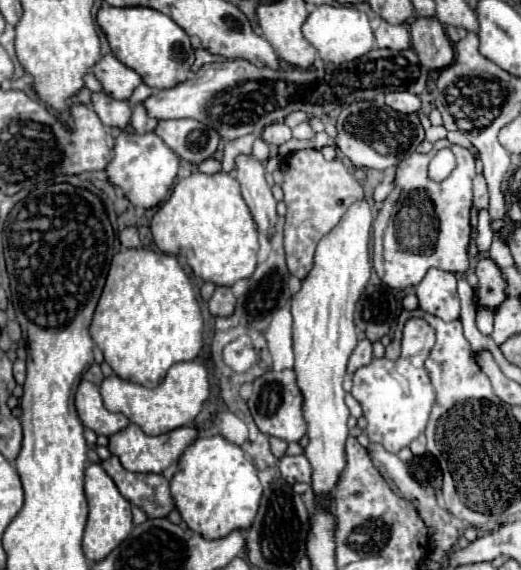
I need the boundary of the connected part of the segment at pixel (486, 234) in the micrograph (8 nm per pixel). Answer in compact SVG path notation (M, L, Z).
M481 209L481 211L479 211L479 237L477 237L479 253L487 251L489 245L491 245L491 241L493 241L493 231L491 231L489 209Z

